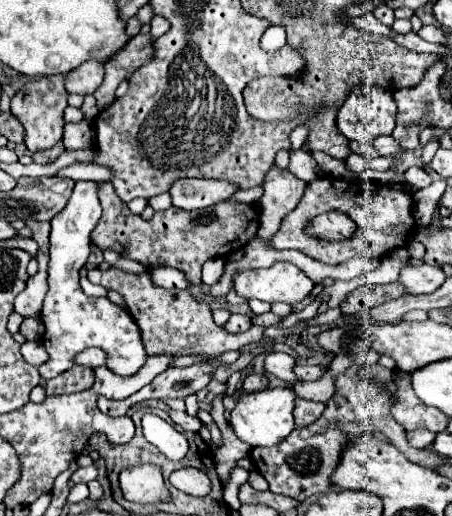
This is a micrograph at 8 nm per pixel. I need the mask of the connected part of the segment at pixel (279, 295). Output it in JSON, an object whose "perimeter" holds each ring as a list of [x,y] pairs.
{"perimeter":[[[275,262],[269,268],[239,270],[233,276],[233,288],[239,296],[265,302],[297,304],[309,296],[315,284],[291,262]]]}

